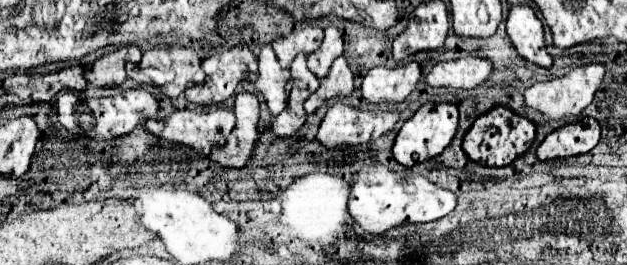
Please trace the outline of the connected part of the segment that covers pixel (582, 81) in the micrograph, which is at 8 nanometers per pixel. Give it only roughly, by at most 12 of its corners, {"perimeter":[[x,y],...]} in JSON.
{"perimeter":[[601,63],[537,83],[525,103],[549,119],[577,117],[605,75]]}

